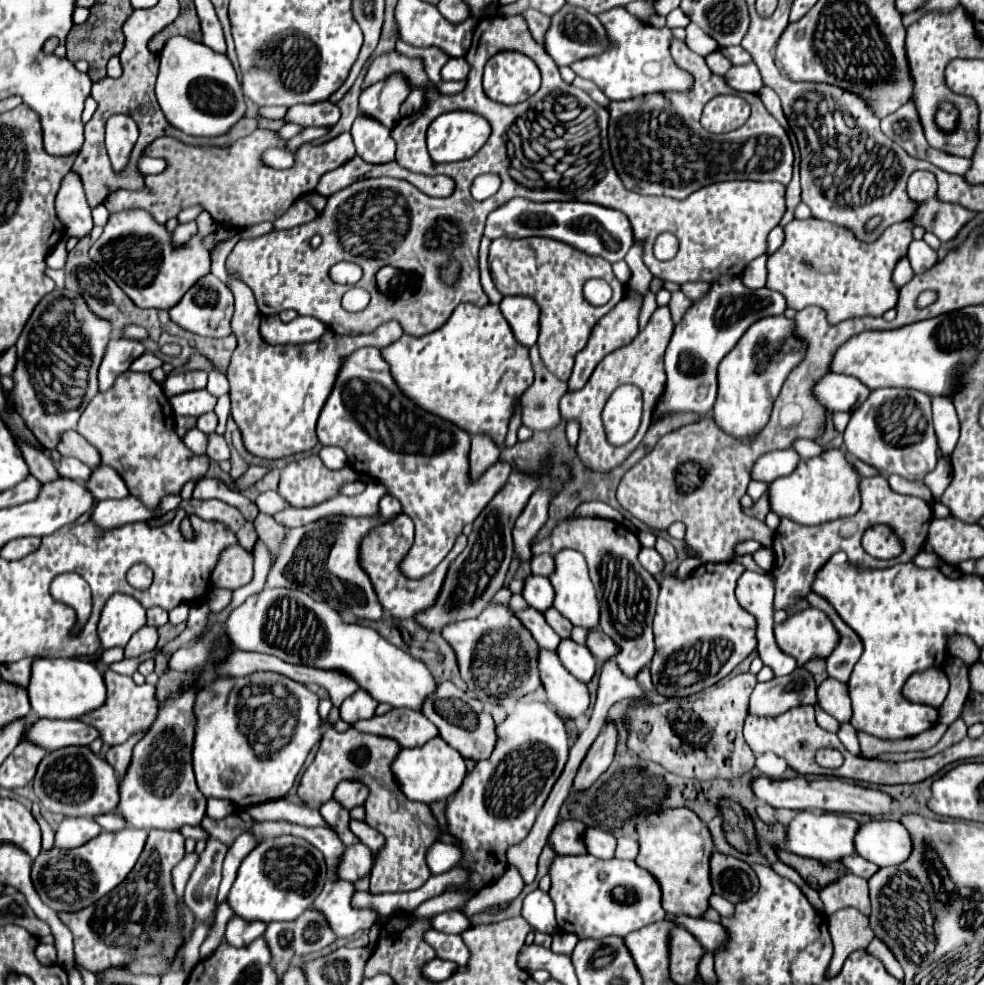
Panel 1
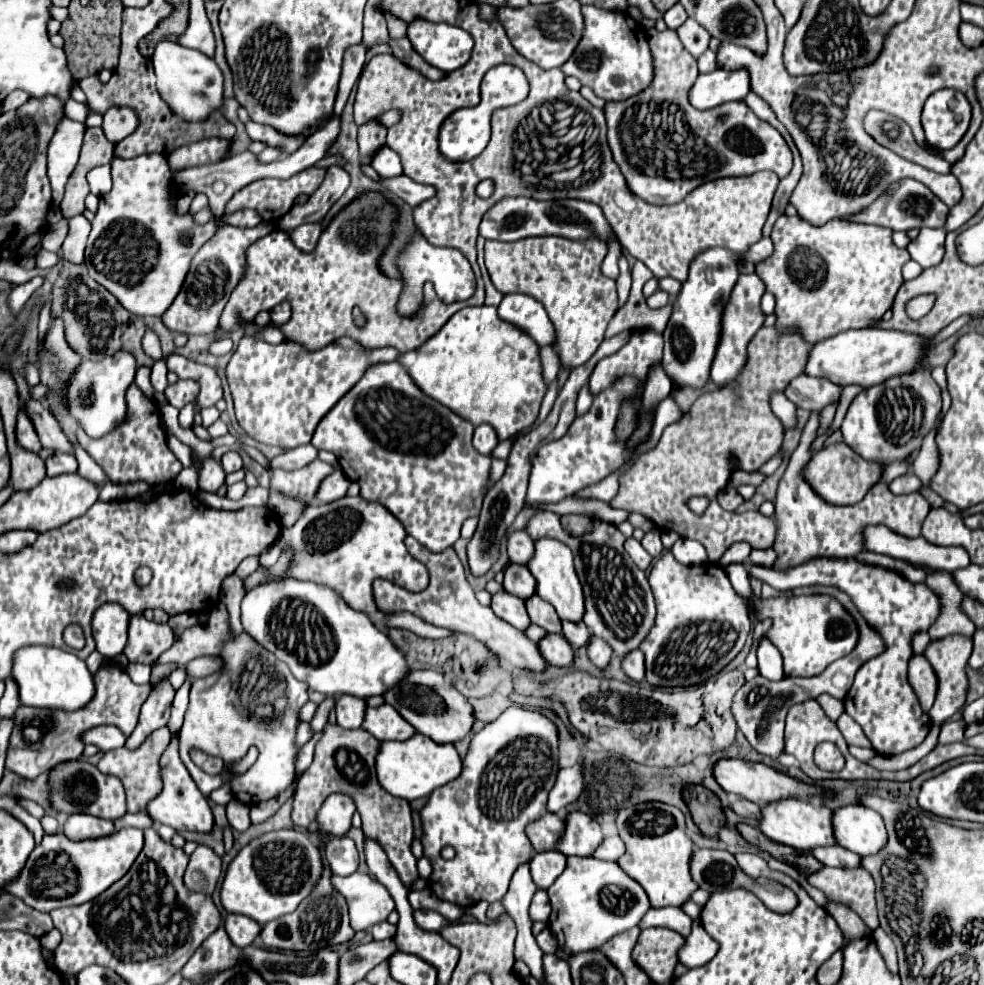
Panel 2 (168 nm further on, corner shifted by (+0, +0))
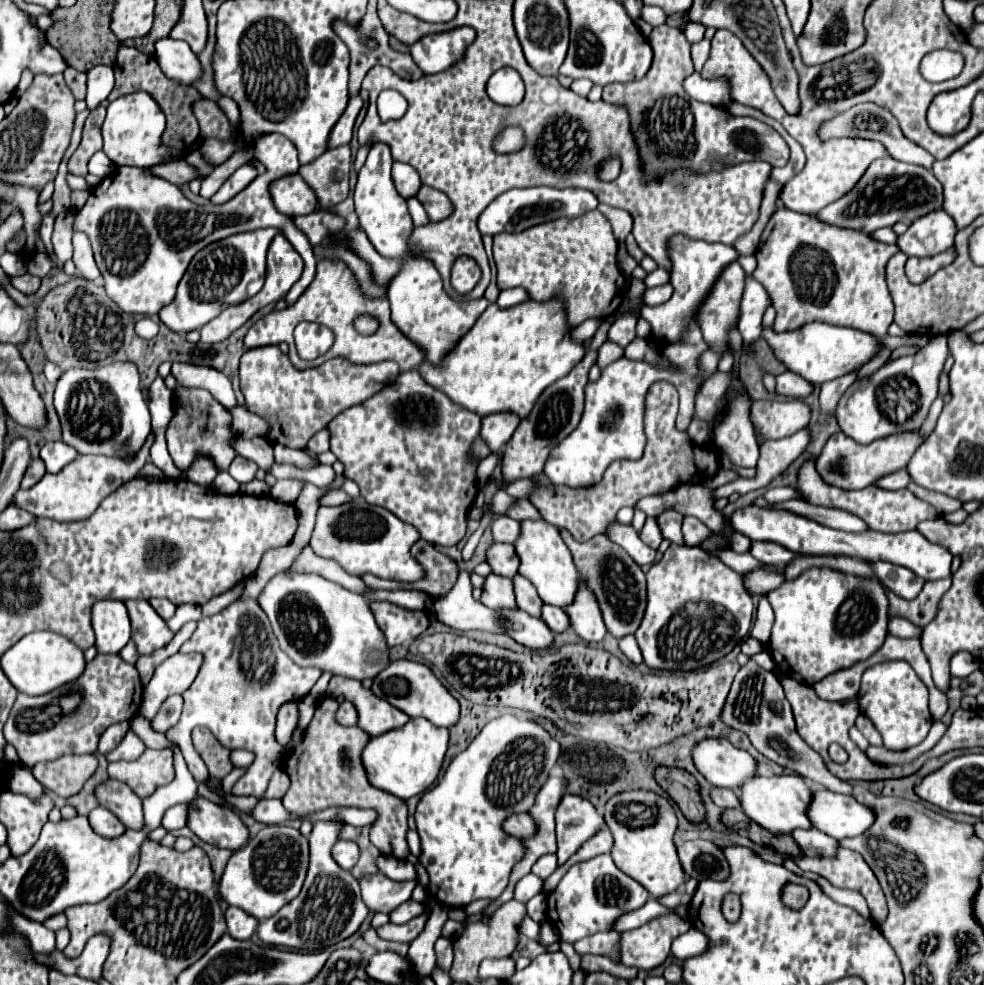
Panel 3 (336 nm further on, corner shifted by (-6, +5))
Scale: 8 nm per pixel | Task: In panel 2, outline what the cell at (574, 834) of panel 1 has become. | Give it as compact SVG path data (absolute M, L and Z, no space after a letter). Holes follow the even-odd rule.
M546 812L536 822L526 826L526 836L530 836L530 844L536 852L546 852L556 846L564 832L564 820L556 814Z

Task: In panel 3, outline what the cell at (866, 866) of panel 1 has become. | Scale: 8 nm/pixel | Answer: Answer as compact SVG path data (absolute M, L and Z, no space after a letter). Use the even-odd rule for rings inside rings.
M796 829L792 831L792 837L808 857L834 857L840 843L826 833L818 829Z

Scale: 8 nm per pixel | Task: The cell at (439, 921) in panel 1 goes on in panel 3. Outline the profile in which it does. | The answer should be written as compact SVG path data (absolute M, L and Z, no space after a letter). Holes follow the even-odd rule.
M406 901L400 907L396 907L396 911L390 913L390 921L392 923L408 923L414 917L420 917L422 913L426 913L426 905L418 903L418 901Z

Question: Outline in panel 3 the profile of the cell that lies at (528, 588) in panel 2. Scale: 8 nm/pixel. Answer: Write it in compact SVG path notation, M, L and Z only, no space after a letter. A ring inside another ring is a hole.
M494 543L490 549L488 549L488 563L492 565L492 571L496 575L502 575L502 577L514 577L518 575L518 567L520 567L520 559L516 555L516 549L514 545L508 545L508 543Z

